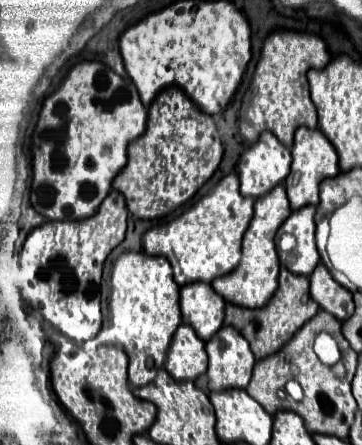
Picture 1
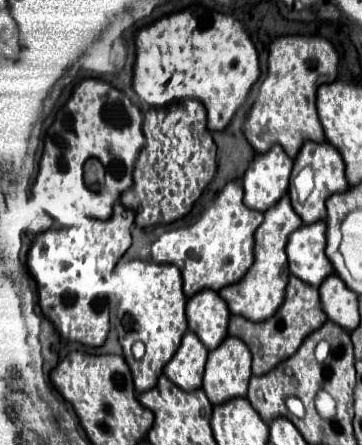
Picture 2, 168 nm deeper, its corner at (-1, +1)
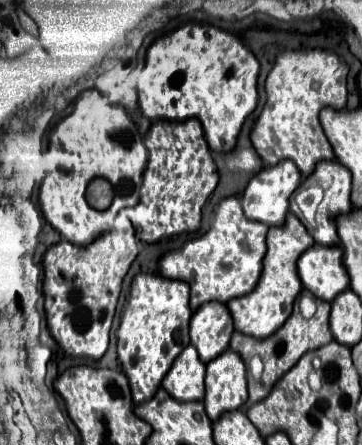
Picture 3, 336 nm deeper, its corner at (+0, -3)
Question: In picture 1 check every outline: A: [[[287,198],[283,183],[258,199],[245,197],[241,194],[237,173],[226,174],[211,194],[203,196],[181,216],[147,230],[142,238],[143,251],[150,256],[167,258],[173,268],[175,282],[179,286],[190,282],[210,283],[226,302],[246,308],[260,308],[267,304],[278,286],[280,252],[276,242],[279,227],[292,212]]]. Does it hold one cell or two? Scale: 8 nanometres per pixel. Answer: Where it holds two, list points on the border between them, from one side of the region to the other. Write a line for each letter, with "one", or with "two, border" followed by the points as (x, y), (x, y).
A: two, border (255, 199), (253, 213), (241, 239), (239, 261), (233, 269), (216, 277), (210, 283)

